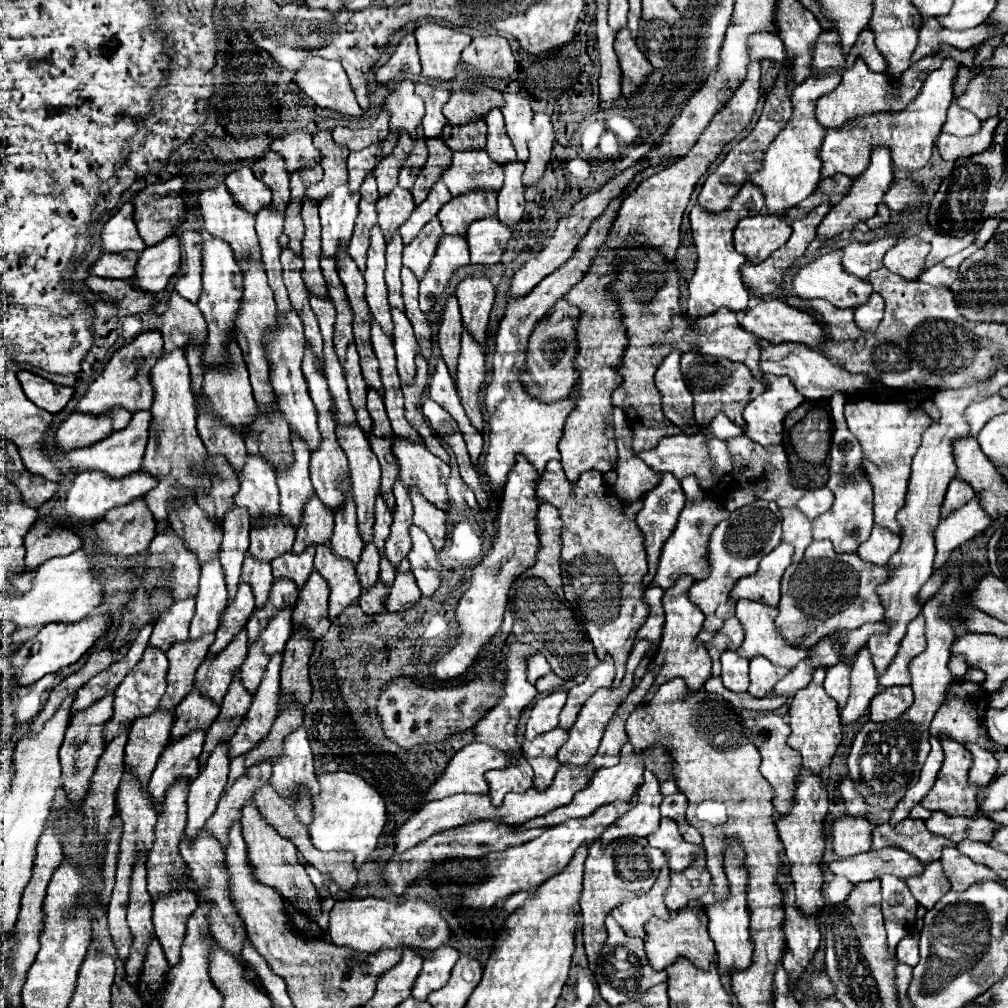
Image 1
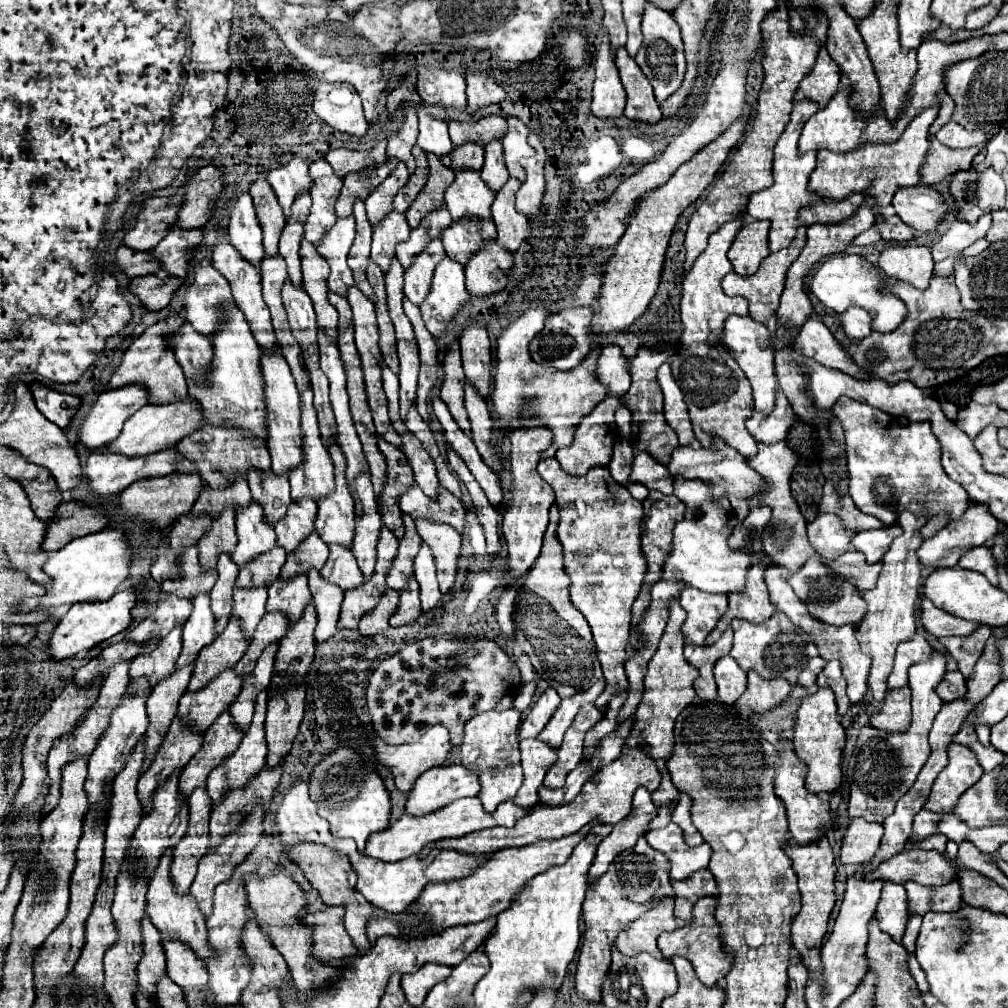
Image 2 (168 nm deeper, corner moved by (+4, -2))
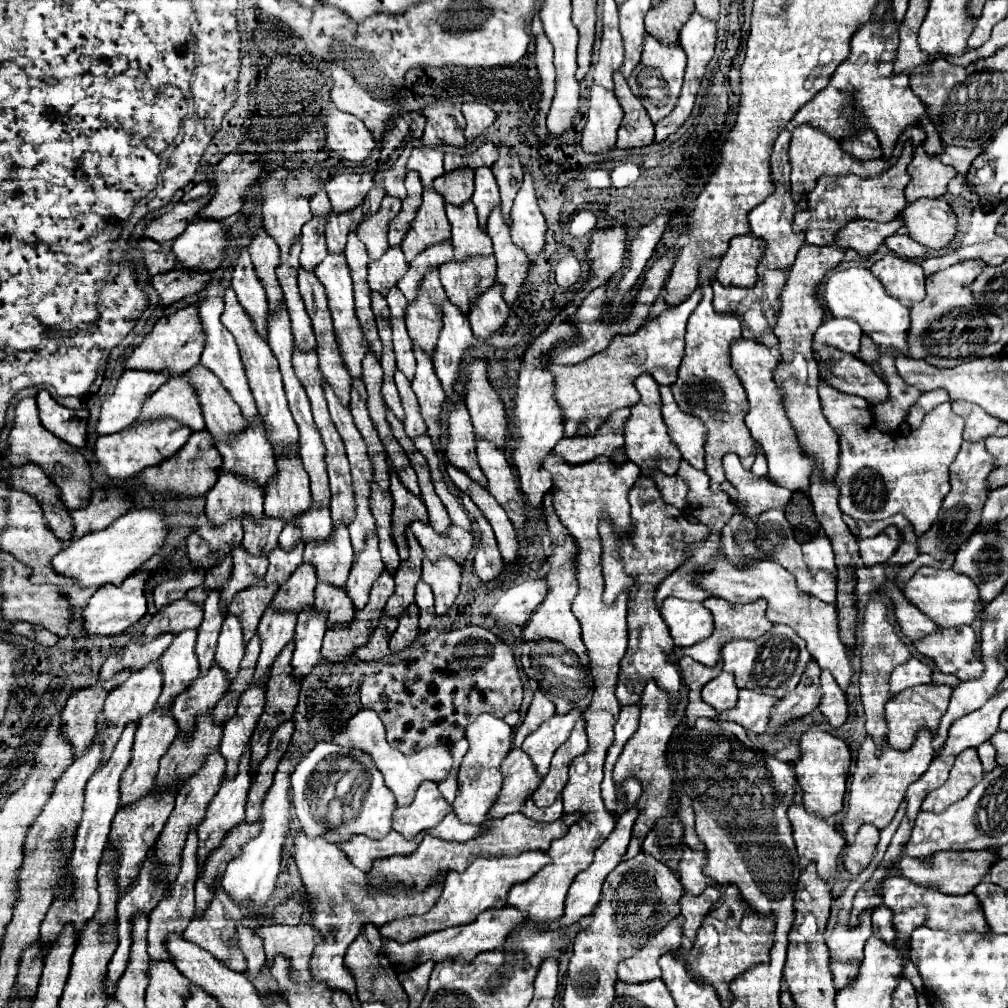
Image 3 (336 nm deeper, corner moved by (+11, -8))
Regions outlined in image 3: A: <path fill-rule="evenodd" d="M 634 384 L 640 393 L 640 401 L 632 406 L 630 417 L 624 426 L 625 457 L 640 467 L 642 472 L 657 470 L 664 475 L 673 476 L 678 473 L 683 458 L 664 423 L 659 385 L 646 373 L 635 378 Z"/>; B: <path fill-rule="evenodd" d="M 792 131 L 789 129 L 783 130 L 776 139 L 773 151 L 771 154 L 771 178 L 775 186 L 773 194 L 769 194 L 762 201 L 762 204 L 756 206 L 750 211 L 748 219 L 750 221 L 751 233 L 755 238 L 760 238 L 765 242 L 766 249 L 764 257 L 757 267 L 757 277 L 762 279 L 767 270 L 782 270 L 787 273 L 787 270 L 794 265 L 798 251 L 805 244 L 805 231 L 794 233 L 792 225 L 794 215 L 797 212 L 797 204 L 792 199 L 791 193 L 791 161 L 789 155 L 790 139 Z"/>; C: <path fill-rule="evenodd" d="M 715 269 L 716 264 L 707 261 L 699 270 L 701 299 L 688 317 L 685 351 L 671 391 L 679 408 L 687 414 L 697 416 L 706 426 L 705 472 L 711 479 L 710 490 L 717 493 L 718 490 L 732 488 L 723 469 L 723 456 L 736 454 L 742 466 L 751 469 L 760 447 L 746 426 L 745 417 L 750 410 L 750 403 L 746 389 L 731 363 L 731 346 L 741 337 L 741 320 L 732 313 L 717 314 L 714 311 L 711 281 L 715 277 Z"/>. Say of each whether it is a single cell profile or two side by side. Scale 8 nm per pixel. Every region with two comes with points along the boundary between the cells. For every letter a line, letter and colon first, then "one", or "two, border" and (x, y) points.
A: one
B: one
C: one

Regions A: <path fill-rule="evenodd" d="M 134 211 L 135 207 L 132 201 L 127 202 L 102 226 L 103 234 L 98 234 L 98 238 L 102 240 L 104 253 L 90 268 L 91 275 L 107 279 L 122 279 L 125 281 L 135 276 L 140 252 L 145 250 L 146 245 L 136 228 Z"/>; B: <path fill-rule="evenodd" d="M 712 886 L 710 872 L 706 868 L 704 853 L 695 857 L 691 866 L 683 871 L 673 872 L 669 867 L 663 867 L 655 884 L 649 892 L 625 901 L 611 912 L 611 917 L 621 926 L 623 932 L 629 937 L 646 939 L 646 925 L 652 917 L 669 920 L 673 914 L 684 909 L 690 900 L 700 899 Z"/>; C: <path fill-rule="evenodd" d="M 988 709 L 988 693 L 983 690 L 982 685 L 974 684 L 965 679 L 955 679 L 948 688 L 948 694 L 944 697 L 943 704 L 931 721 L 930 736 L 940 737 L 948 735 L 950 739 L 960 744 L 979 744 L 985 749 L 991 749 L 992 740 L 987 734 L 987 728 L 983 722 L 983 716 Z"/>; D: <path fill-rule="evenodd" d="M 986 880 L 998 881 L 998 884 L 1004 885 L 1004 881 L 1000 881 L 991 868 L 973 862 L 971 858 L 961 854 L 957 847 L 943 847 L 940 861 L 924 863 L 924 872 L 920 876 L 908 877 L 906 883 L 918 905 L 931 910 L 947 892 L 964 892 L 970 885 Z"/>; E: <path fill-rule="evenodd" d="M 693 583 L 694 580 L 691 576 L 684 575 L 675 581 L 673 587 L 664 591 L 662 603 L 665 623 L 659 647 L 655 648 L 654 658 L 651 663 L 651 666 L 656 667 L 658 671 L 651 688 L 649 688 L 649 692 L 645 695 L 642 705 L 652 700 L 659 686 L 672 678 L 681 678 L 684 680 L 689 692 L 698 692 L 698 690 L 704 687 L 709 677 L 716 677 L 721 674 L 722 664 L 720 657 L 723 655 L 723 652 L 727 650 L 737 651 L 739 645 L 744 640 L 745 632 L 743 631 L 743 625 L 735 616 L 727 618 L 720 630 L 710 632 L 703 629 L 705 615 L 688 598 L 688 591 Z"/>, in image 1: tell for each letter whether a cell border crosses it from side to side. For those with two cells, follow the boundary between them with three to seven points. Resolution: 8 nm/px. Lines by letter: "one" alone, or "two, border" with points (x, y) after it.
A: two, border (104, 251), (132, 249), (139, 253)
B: two, border (670, 871), (669, 884), (663, 893), (663, 900), (672, 914)
C: one
D: two, border (940, 860), (944, 875), (950, 882), (952, 890)
E: two, border (702, 629), (696, 634), (695, 638), (706, 650), (711, 660), (711, 676)

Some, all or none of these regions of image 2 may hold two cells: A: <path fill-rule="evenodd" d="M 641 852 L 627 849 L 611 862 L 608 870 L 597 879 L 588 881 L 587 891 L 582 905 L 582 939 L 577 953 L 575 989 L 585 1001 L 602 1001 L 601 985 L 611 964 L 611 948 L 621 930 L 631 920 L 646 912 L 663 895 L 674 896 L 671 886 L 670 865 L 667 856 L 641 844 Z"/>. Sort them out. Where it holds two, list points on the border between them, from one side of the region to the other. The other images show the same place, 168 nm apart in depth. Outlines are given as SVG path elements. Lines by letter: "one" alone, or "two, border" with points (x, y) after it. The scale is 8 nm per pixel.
A: one

